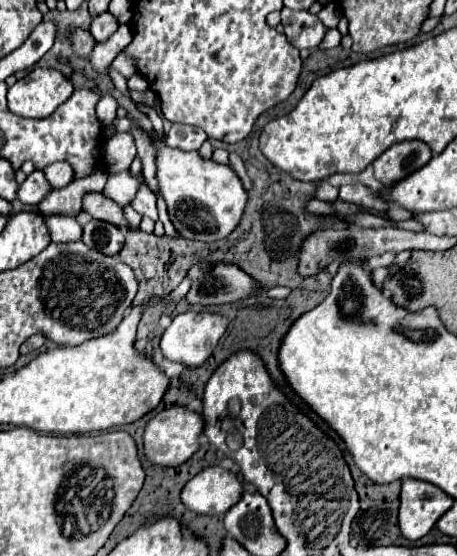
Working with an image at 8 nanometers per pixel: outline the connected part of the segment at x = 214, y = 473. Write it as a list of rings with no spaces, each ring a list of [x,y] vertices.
[[[206,467],[194,475],[180,493],[180,501],[188,511],[198,515],[224,515],[242,495],[238,477],[220,467]]]

